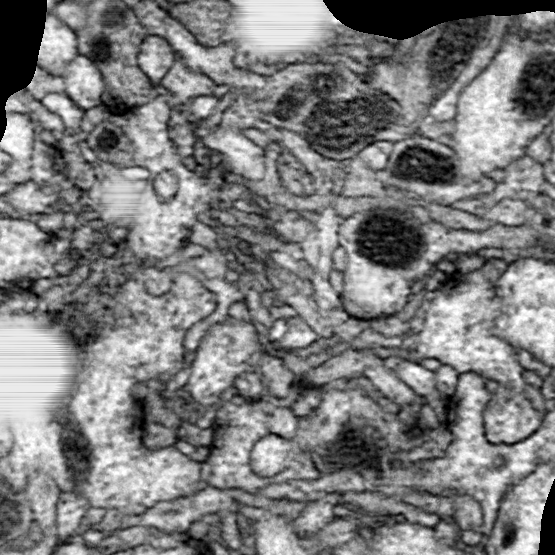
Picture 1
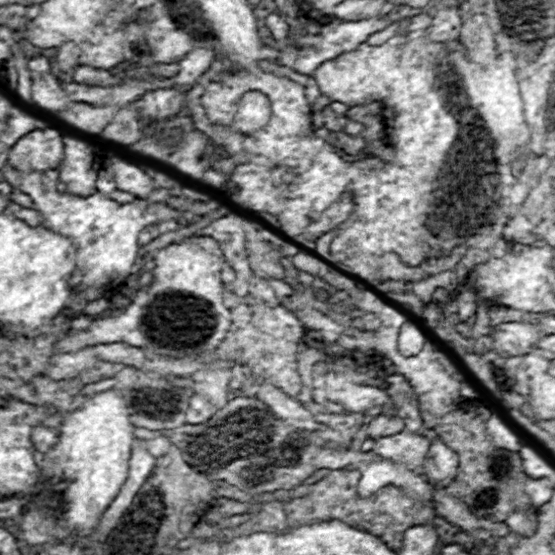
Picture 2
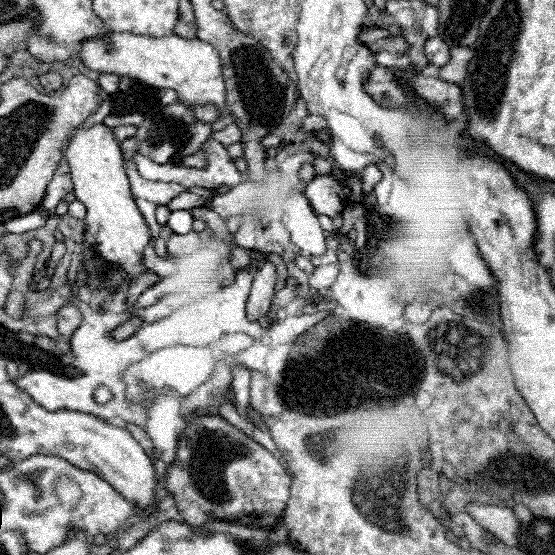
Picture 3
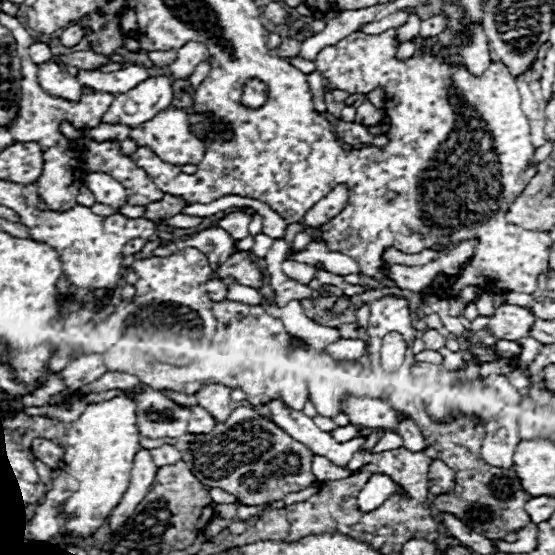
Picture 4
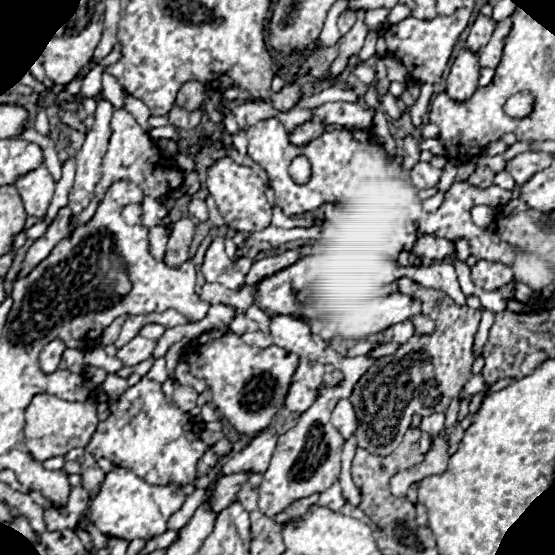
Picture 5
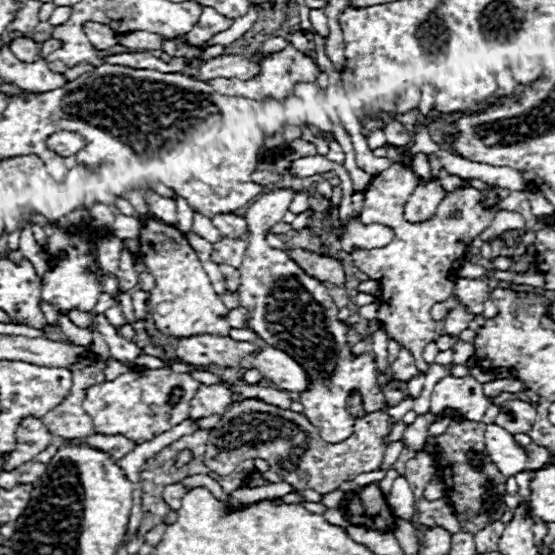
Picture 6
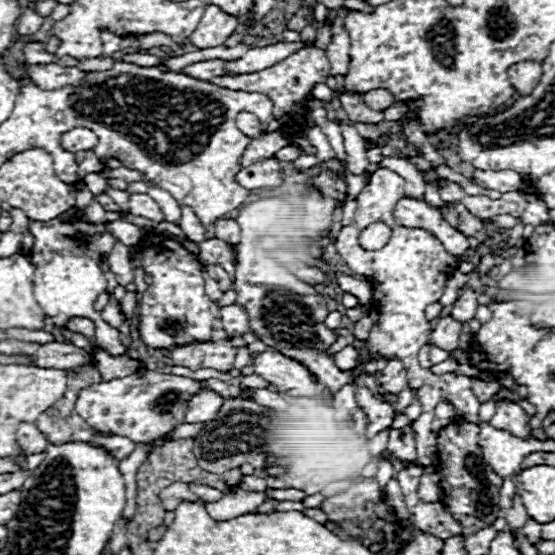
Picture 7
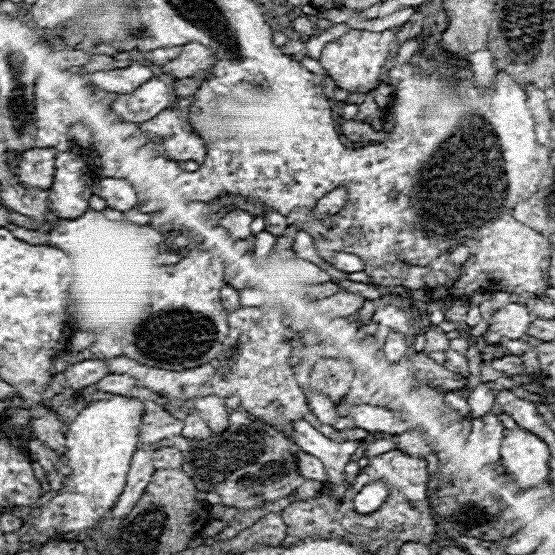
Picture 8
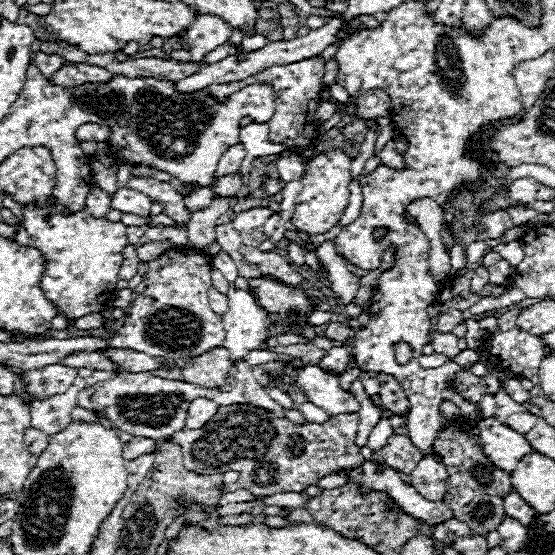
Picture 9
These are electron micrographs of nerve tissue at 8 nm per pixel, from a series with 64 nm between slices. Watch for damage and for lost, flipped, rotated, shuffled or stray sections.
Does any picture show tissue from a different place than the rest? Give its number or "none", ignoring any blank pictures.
3

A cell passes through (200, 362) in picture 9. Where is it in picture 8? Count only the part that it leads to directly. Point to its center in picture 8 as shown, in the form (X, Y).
(211, 409)

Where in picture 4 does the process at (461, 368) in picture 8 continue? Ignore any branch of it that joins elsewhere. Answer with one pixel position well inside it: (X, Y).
(452, 362)

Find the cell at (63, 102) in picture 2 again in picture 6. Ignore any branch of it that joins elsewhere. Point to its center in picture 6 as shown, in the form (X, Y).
(27, 50)

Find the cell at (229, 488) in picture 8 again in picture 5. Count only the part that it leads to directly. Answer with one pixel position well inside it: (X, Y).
(426, 376)

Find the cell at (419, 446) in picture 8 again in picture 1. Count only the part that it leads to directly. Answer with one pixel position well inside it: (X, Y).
(181, 134)

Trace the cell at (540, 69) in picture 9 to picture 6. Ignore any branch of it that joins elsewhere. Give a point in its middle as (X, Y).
(525, 71)

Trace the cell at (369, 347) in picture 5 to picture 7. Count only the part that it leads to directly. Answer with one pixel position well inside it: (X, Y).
(255, 381)

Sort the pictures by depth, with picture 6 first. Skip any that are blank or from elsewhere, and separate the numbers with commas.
6, 7, 5, 9, 1, 2, 4, 8

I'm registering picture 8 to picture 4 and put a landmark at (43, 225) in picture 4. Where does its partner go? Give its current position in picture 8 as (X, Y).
(56, 231)

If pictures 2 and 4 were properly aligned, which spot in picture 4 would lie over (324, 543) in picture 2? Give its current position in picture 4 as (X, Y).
(327, 552)

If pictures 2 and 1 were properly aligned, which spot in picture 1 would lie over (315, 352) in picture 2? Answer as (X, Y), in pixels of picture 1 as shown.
(258, 191)

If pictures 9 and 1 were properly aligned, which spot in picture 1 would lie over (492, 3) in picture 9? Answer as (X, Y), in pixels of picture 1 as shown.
(25, 518)

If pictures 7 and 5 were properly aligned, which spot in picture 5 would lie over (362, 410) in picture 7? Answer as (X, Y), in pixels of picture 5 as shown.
(434, 284)

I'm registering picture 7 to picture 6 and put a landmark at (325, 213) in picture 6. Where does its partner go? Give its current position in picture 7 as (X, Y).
(318, 215)

